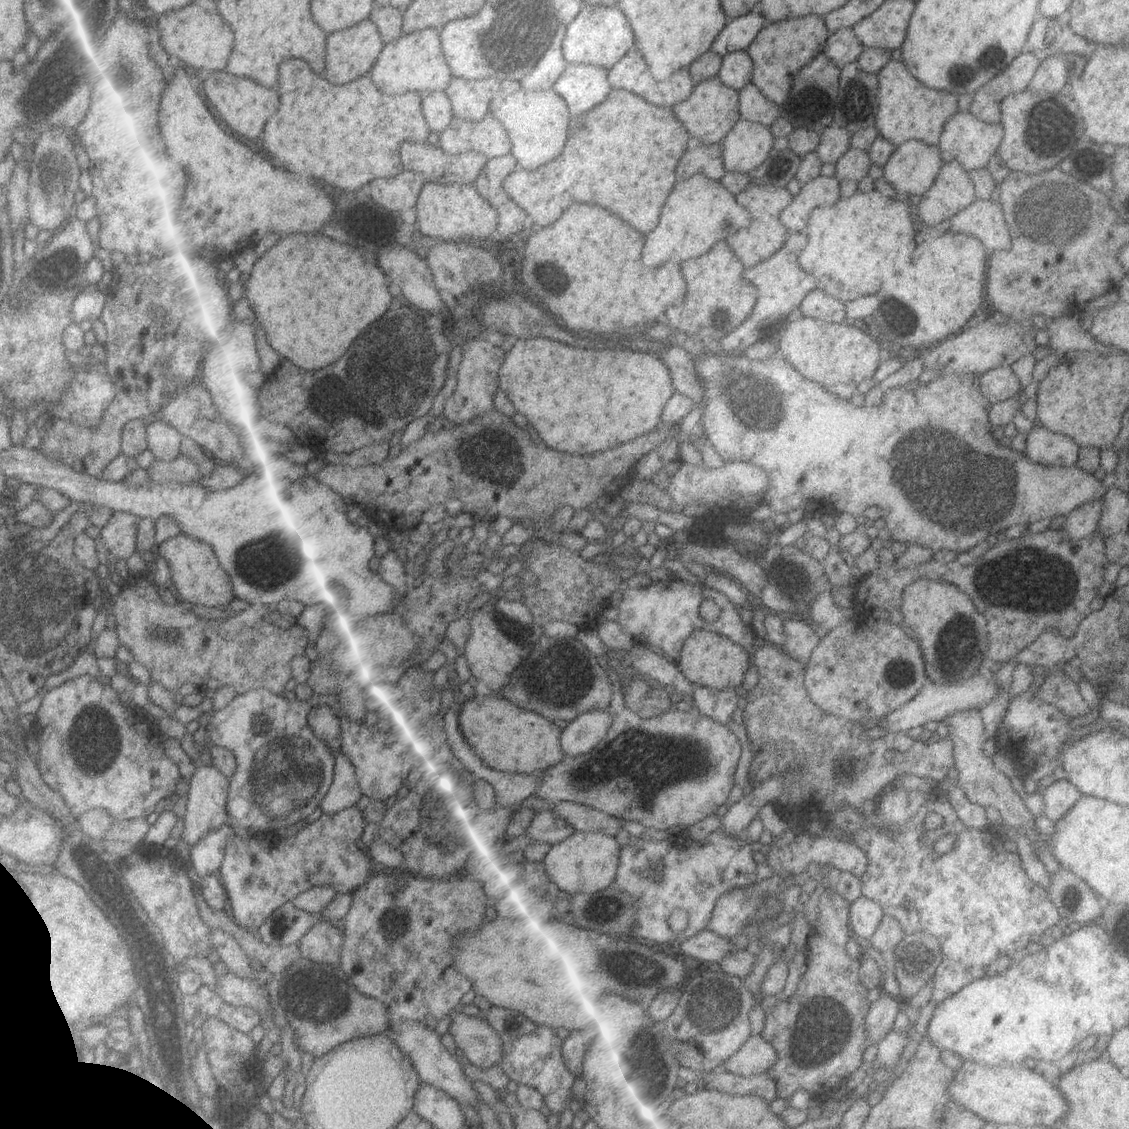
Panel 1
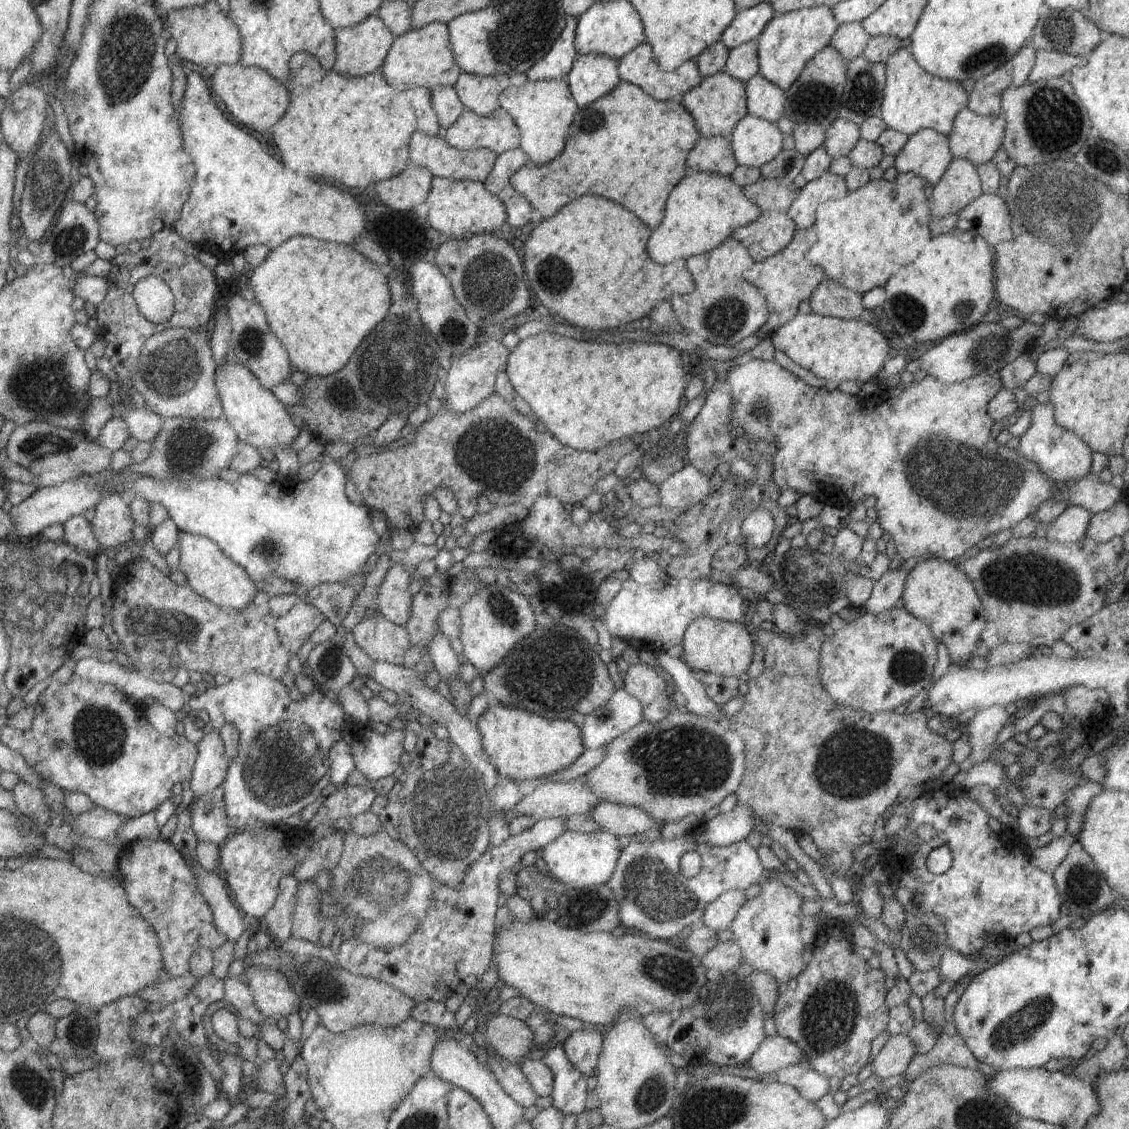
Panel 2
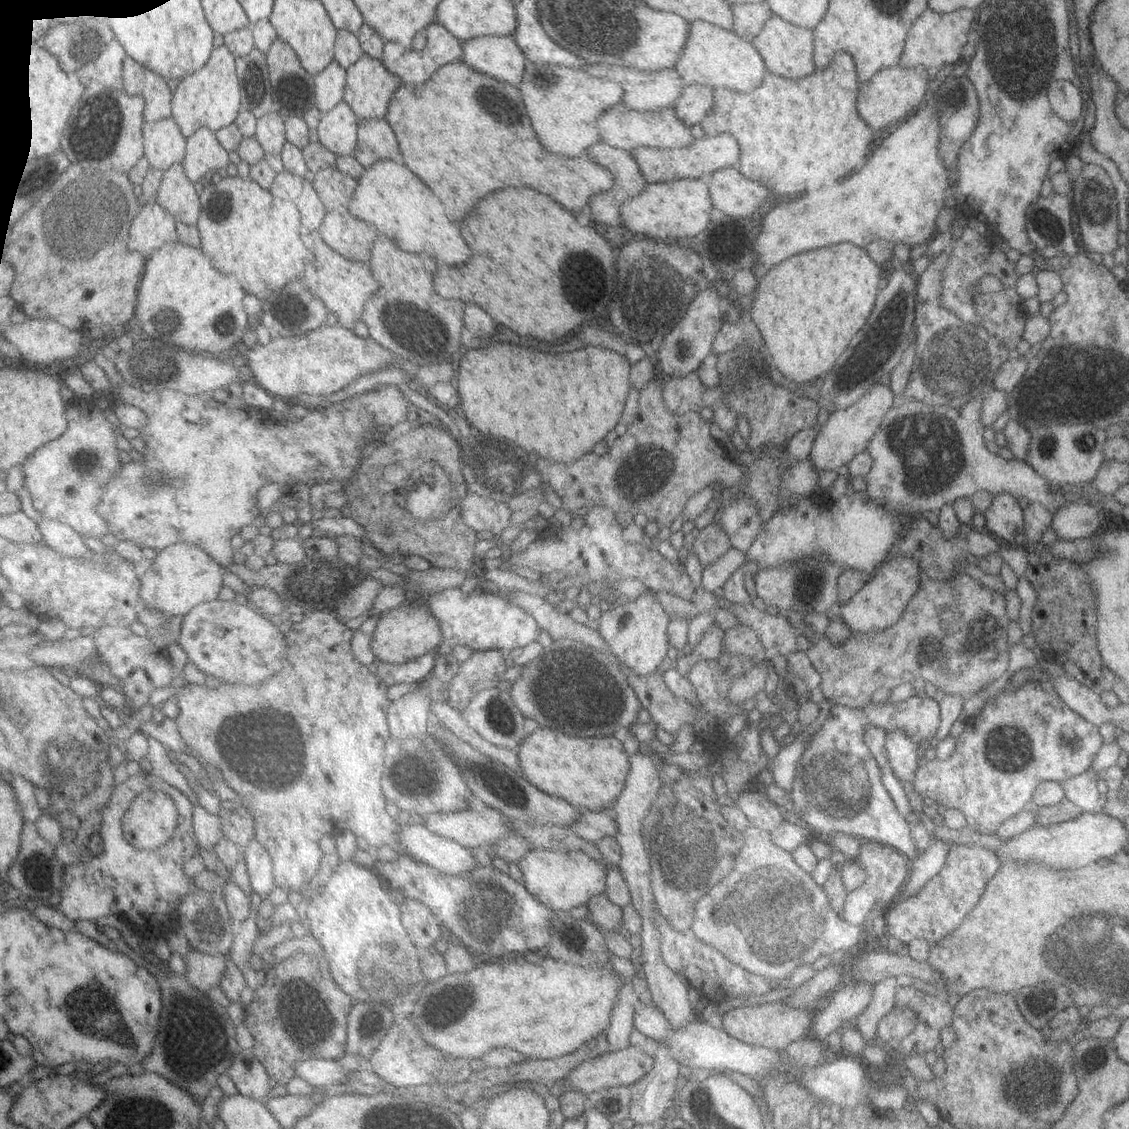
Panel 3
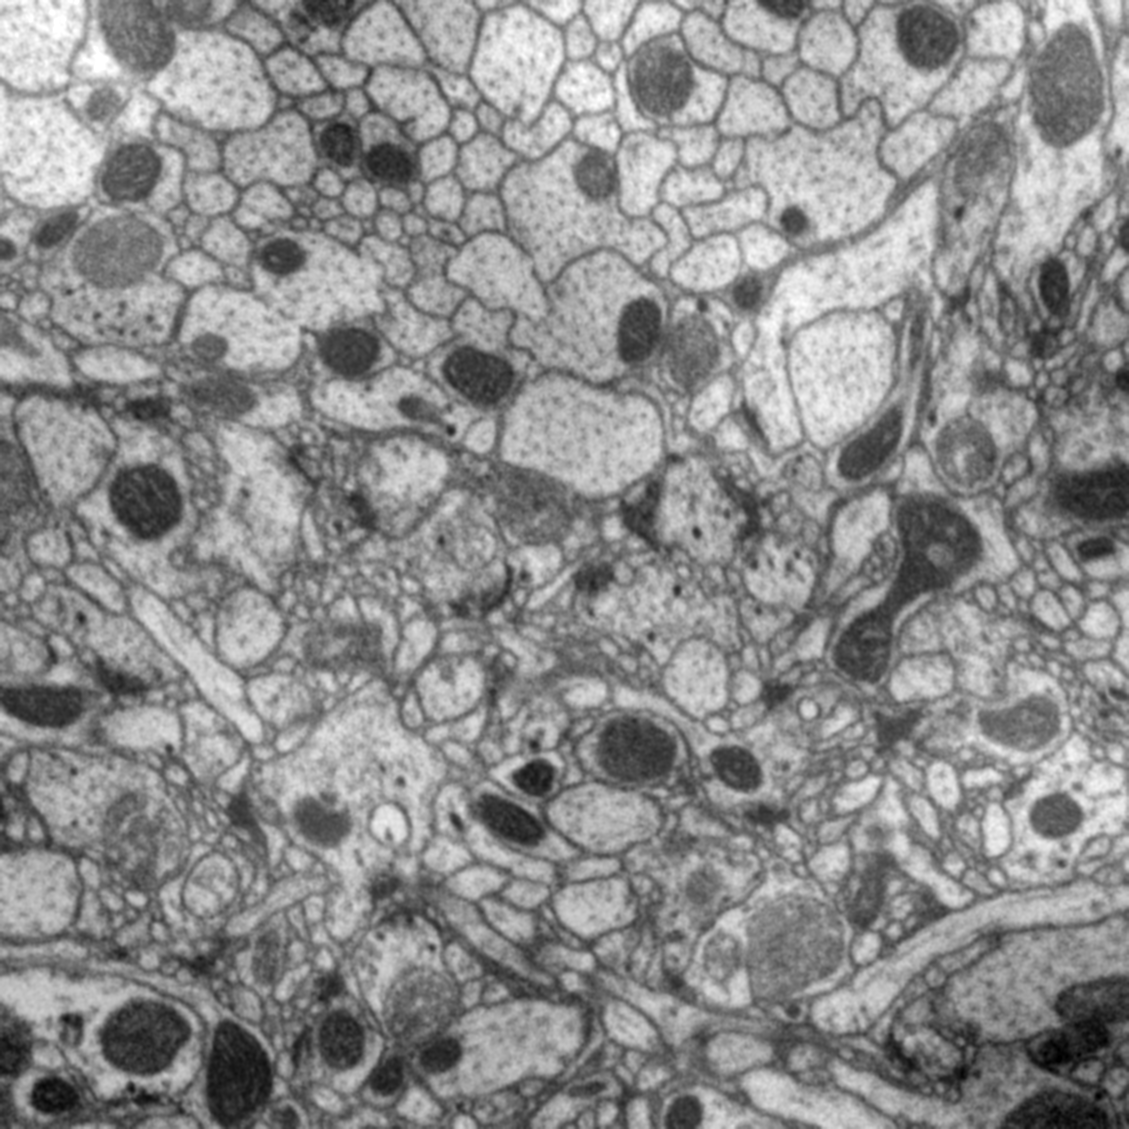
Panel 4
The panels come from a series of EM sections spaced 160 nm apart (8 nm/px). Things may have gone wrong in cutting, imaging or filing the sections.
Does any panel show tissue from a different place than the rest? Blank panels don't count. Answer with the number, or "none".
none

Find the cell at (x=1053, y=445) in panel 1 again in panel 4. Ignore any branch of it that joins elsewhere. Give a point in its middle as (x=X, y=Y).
(x=144, y=507)

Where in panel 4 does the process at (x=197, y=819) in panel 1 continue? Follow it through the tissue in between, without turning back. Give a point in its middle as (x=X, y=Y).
(x=942, y=786)

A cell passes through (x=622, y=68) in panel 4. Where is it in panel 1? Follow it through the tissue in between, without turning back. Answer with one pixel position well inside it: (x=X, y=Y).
(x=547, y=68)

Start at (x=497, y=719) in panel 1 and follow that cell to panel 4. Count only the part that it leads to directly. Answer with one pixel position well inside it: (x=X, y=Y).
(x=605, y=821)

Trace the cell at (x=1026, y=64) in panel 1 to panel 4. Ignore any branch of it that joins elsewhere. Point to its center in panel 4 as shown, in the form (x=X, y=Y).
(x=202, y=150)

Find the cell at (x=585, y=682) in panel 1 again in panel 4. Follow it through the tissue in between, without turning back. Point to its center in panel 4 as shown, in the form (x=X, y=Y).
(x=635, y=750)

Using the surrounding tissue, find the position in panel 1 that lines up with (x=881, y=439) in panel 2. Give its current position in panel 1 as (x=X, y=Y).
(x=873, y=445)

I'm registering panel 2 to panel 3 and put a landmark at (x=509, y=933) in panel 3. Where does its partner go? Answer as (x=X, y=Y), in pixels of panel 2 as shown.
(x=628, y=913)

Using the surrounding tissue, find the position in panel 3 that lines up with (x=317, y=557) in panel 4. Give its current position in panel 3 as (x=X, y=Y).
(x=269, y=515)

